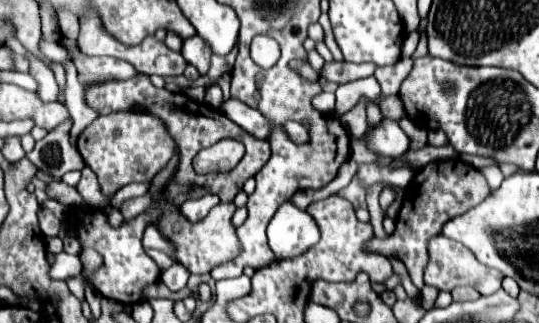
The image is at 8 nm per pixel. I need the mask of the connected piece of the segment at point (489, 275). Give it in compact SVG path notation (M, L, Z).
M437 235L437 237L429 239L427 251L429 251L429 263L425 267L425 283L427 285L433 285L441 291L451 291L459 285L469 285L469 287L475 287L481 295L491 295L501 289L501 281L505 275L501 275L497 269L481 265L473 257L473 253L467 247L463 247L461 243L455 243L443 235Z

